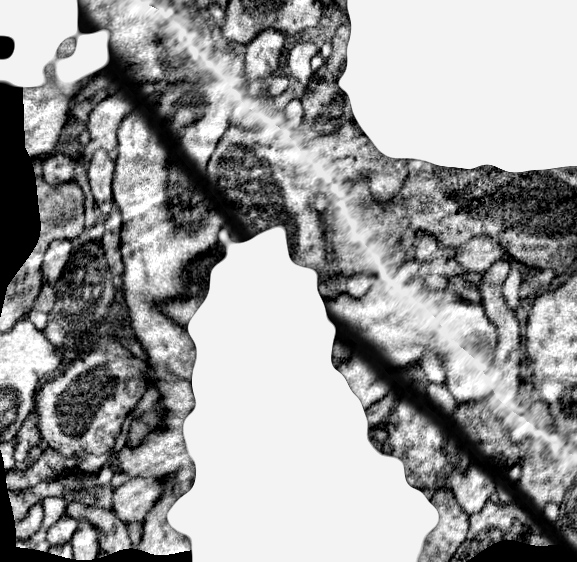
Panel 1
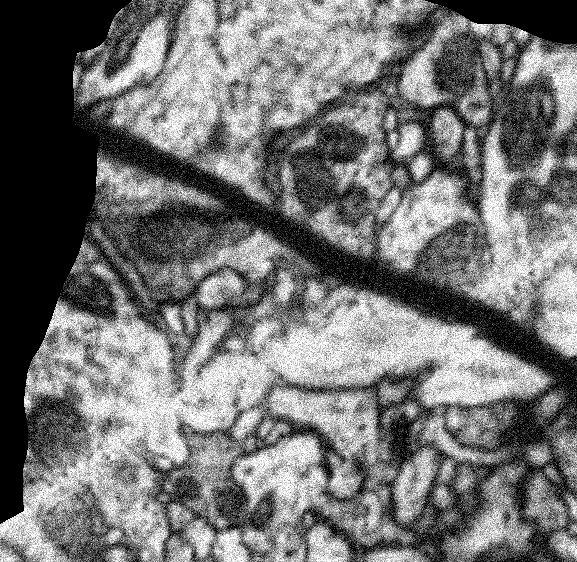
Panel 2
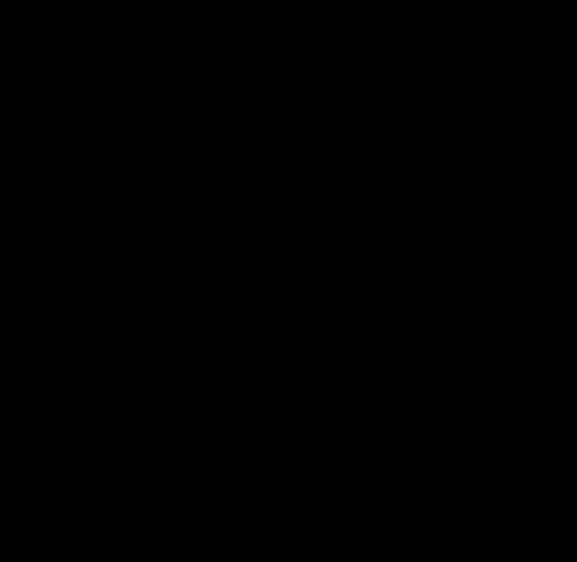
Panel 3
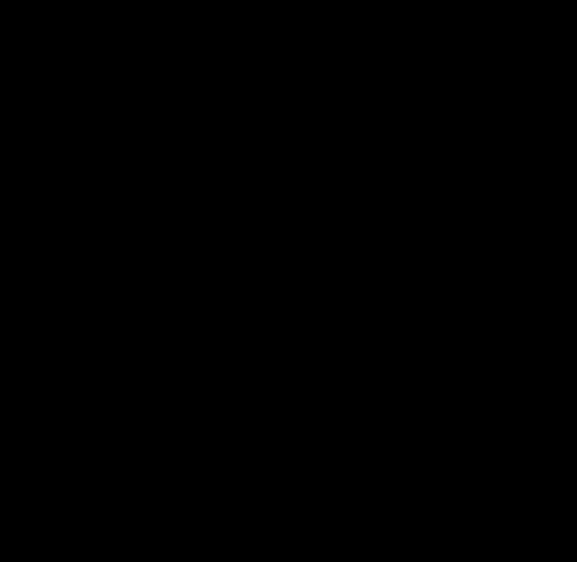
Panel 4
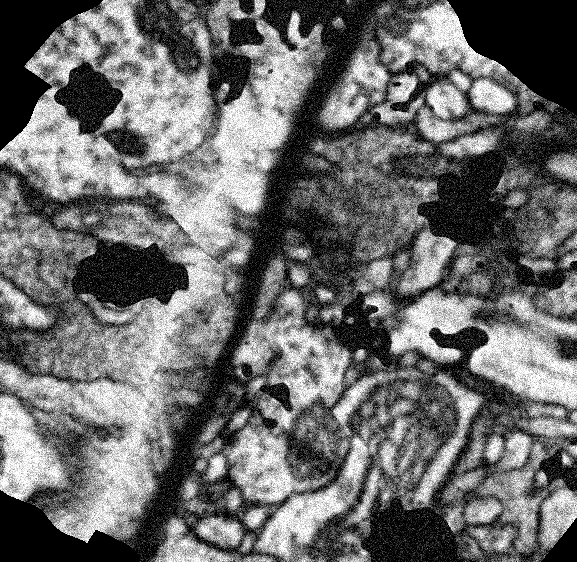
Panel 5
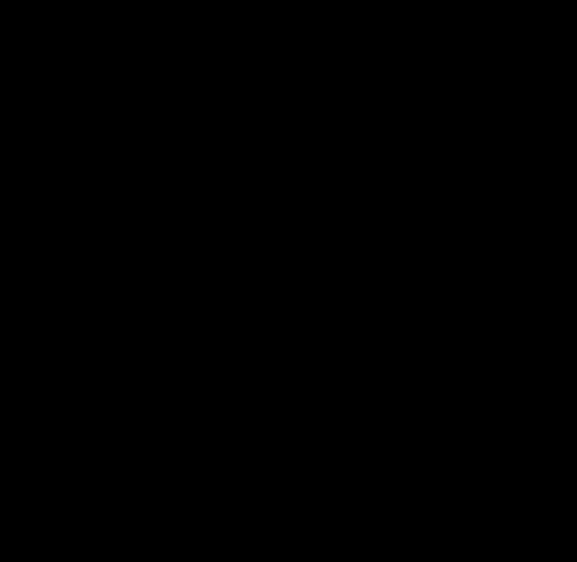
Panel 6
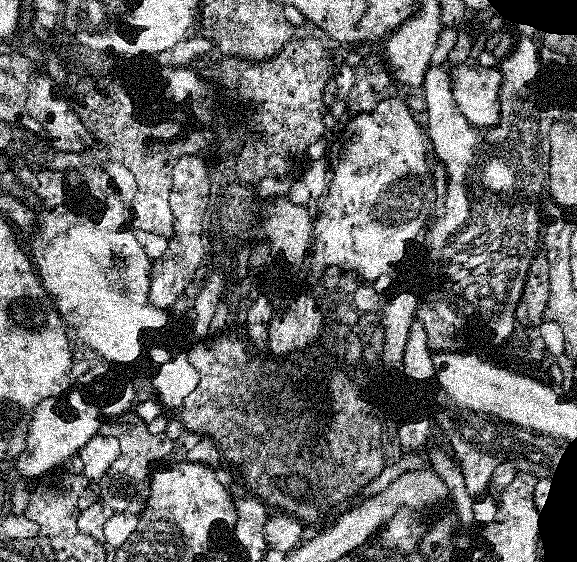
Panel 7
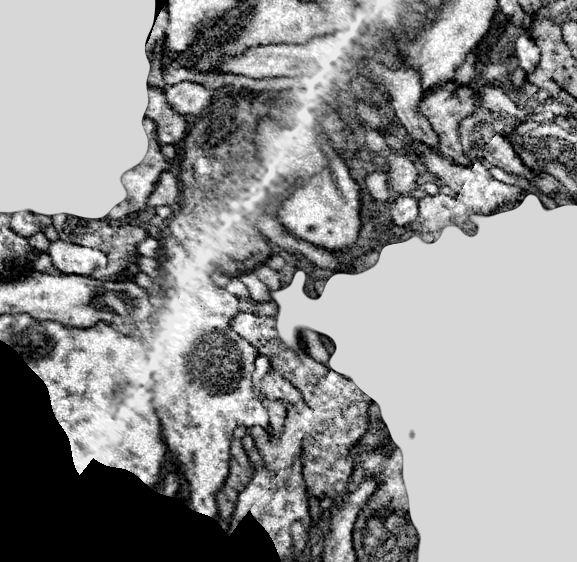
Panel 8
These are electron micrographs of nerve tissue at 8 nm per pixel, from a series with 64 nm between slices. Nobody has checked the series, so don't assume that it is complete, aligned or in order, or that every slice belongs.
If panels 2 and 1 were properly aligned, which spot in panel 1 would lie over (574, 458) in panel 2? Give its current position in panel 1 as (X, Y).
(132, 384)

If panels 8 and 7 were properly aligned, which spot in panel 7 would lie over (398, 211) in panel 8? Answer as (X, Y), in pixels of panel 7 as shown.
(347, 278)

